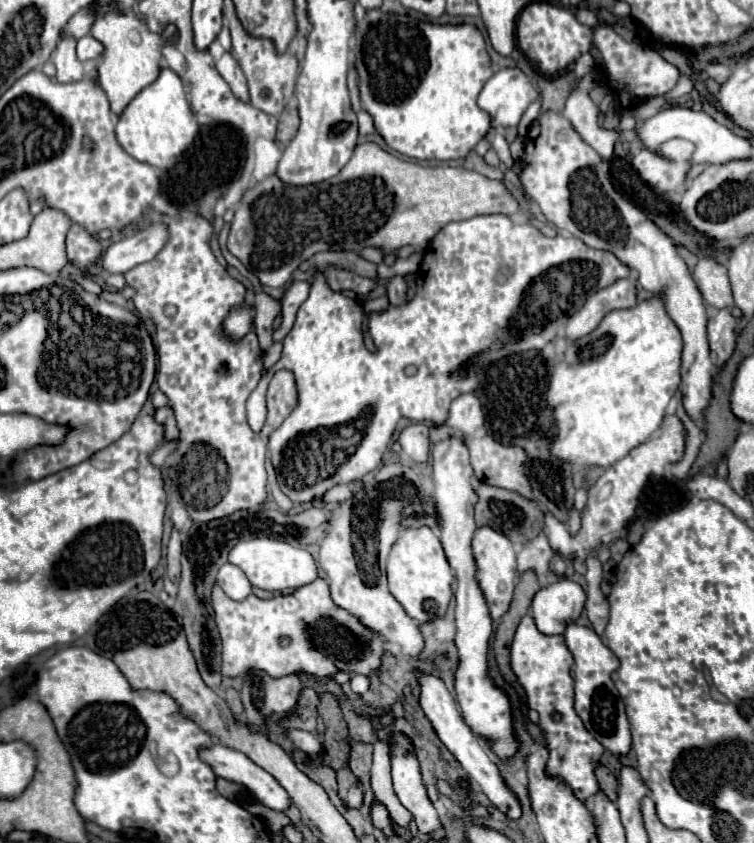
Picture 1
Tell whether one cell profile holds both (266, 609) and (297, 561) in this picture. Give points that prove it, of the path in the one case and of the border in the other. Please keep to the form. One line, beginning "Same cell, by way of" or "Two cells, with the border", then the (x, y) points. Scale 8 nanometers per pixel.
Two cells, with the border (275, 594), (295, 591), (297, 588), (305, 586), (305, 584), (310, 584), (311, 582), (314, 582), (320, 575)

